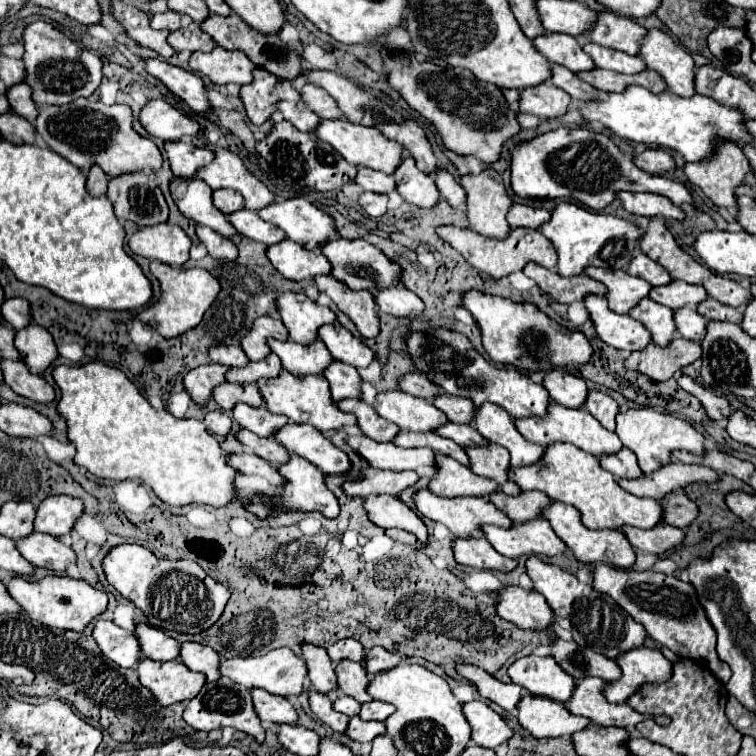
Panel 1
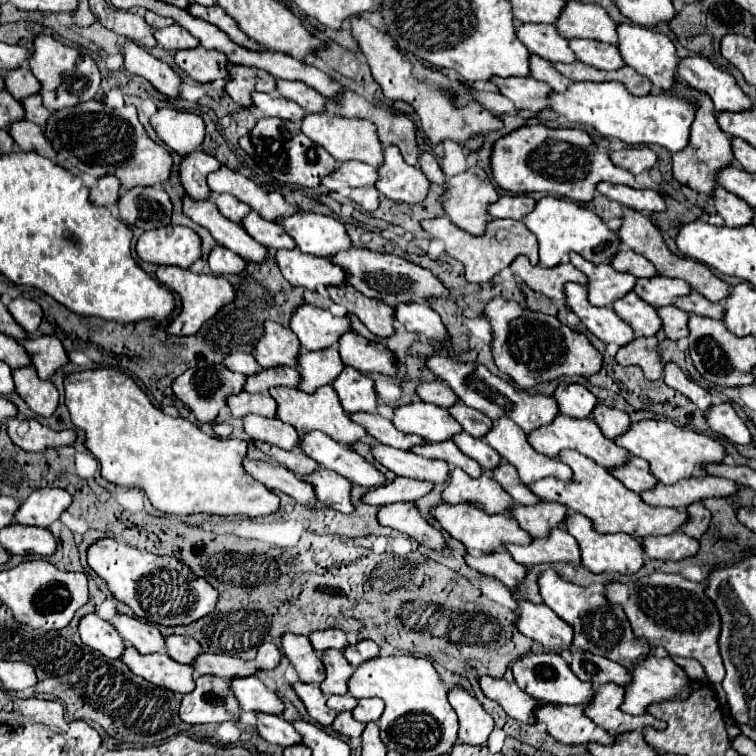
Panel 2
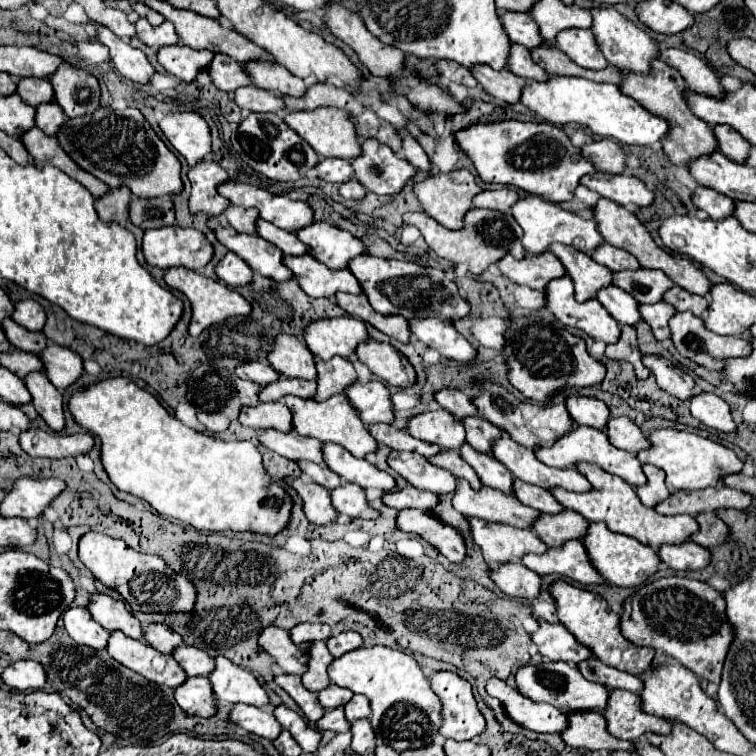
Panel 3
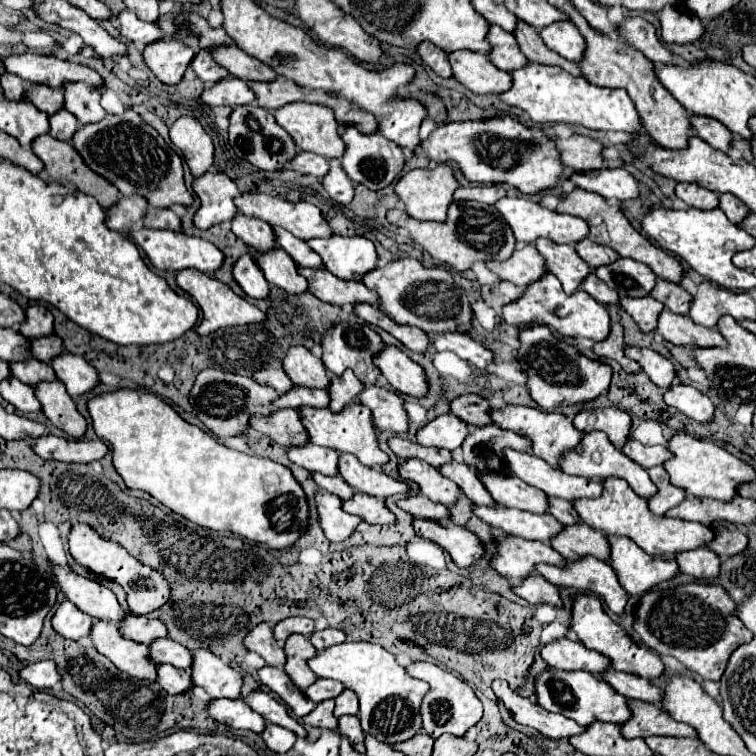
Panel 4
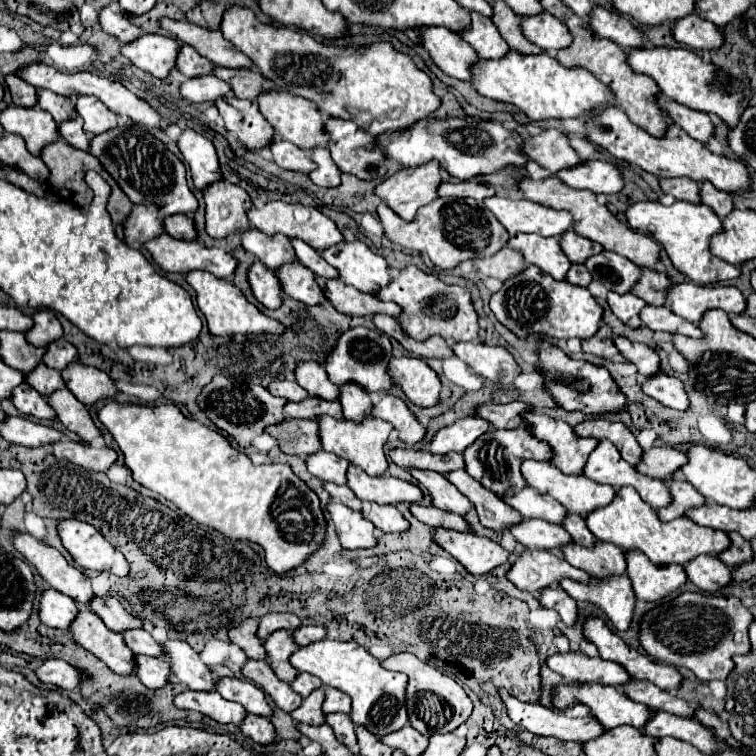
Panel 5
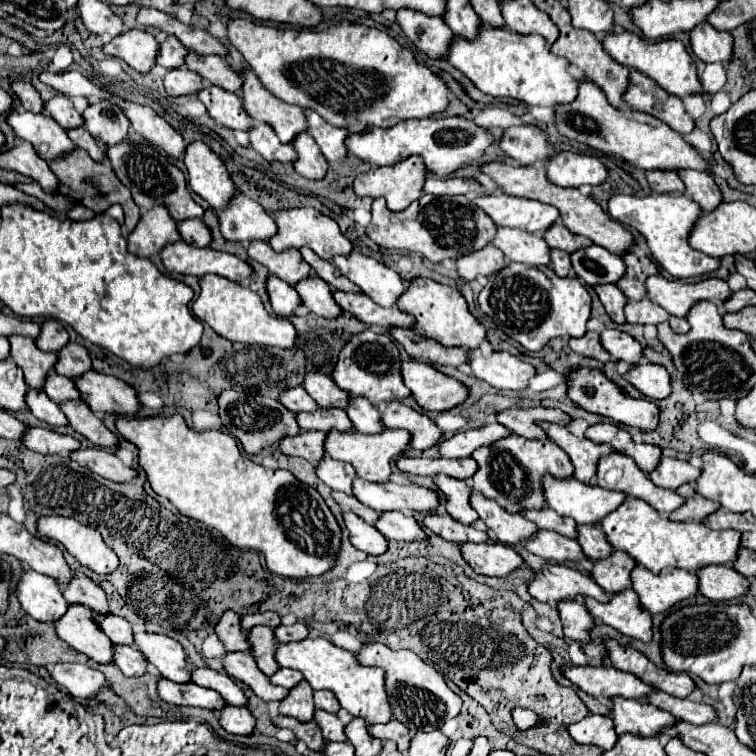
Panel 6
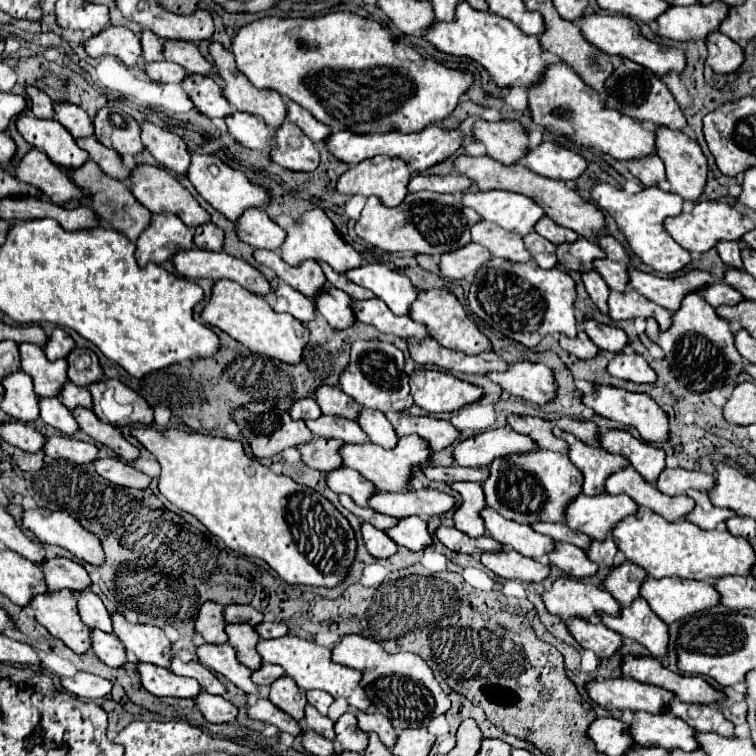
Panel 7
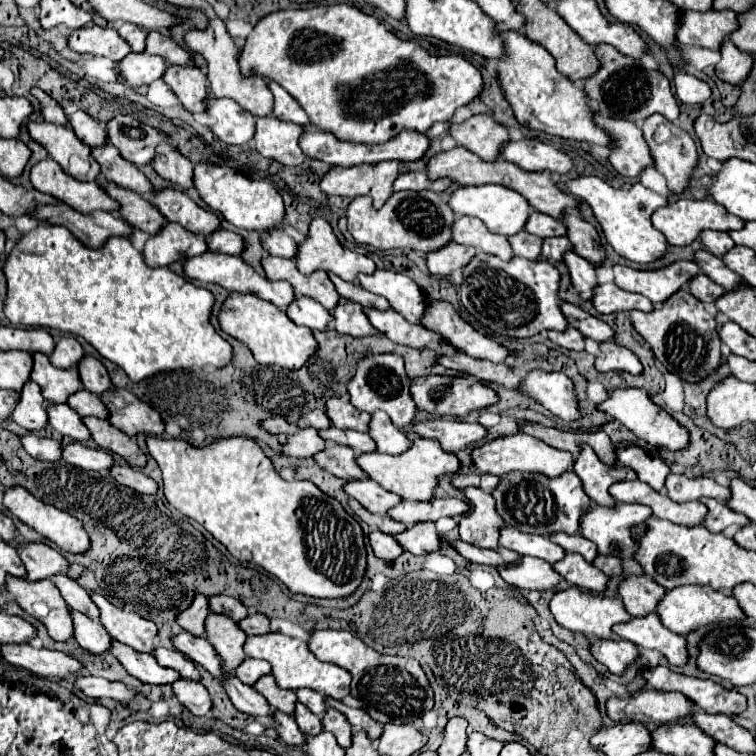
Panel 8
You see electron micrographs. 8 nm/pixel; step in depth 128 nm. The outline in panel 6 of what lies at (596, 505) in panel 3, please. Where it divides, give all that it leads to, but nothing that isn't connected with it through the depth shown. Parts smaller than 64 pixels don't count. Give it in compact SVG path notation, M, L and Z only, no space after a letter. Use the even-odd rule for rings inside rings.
M626 498L620 508L610 512L602 520L602 530L608 542L626 554L630 554L640 566L658 574L664 568L682 568L688 572L698 572L704 566L724 564L734 566L740 552L740 534L734 530L714 532L704 522L674 522L662 518L652 506L642 500Z

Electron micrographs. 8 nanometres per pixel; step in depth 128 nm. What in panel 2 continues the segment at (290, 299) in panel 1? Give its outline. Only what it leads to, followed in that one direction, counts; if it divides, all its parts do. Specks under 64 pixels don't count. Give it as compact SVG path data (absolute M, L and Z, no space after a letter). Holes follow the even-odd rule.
M304 304L290 320L290 330L298 336L304 350L324 350L338 344L338 338L350 332L348 316L332 316L330 312Z

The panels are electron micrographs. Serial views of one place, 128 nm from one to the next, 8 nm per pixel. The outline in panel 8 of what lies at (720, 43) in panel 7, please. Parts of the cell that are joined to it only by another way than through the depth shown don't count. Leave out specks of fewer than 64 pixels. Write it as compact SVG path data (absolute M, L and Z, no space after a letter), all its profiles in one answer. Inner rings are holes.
M726 40L722 44L722 60L716 64L716 76L728 84L734 84L734 86L740 86L744 84L752 70L752 64L754 64L754 58L750 54L742 54L738 52L738 48Z

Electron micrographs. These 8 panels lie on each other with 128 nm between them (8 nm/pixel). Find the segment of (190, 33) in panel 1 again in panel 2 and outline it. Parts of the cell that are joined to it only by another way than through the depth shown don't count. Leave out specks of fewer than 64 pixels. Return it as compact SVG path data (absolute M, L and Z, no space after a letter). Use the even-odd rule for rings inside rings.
M178 24L154 30L154 40L158 42L158 46L162 46L168 52L182 50L182 48L196 48L198 46L198 40L194 36L190 36L186 30L182 30Z

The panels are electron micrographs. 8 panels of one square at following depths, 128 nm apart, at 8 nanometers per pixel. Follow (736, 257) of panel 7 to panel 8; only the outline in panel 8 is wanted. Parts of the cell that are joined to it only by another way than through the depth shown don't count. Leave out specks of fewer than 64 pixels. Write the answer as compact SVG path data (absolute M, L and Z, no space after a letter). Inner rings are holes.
M702 230L700 232L700 242L706 246L708 252L712 252L714 256L722 256L728 250L734 248L732 238L726 232L718 232L718 230Z

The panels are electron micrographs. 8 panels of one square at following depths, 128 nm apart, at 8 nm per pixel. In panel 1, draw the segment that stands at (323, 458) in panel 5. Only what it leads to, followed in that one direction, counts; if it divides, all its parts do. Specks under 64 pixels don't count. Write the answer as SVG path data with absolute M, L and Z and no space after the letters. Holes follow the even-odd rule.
M240 404L232 412L234 412L234 420L242 428L258 434L260 438L274 436L284 424L288 424L288 418L282 418L280 414L270 414L266 408L252 408L252 406Z

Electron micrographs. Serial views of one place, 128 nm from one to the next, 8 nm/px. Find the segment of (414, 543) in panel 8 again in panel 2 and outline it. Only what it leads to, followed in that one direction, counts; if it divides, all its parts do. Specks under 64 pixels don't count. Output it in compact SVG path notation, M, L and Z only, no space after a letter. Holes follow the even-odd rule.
M320 470L318 474L312 474L312 478L306 478L306 476L300 476L300 478L314 486L316 498L326 508L338 510L342 514L352 514L354 512L354 504L350 500L352 484L346 478L342 478L342 476L338 476L330 470Z

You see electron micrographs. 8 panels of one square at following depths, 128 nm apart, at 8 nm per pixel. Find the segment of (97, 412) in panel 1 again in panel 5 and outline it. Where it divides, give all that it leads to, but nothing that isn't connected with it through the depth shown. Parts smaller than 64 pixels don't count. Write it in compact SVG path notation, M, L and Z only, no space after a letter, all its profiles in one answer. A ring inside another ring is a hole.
M108 402L104 408L98 410L98 416L100 416L100 422L112 432L114 440L118 442L120 450L124 452L126 456L126 466L132 470L132 476L136 482L140 482L142 486L158 492L160 496L164 496L166 500L170 500L172 504L176 504L184 514L188 514L192 520L196 520L198 524L204 524L204 526L210 526L218 532L222 532L226 538L230 540L248 540L248 542L254 542L254 544L260 544L266 552L266 564L276 572L276 574L286 574L298 566L302 566L318 548L322 548L324 540L326 540L326 518L324 518L324 512L320 510L320 500L318 496L290 470L288 464L262 464L262 466L256 466L242 450L236 450L230 446L230 442L216 430L210 430L206 426L202 426L200 422L196 420L190 420L186 418L174 404L160 404L160 406L134 406L134 404L118 404L118 402Z

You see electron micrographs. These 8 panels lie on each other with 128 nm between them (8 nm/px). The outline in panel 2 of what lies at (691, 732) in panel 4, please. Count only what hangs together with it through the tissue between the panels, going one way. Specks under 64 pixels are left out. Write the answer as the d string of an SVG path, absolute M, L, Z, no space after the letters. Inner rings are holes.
M606 684L598 688L594 694L594 702L586 704L584 710L586 714L604 730L612 734L624 734L624 732L636 732L646 726L652 726L656 730L664 730L666 724L652 714L642 714L642 716L630 716L620 710L620 704L624 702L624 688L618 684Z

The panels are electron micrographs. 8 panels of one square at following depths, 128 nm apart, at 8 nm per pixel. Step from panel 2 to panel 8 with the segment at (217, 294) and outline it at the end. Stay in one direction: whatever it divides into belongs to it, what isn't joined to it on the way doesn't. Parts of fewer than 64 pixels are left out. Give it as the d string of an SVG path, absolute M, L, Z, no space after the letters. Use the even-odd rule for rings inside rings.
M230 294L218 316L218 322L226 334L248 344L258 364L298 370L318 350L318 342L314 340L312 330L306 330L304 326L294 324L282 308L254 294Z

